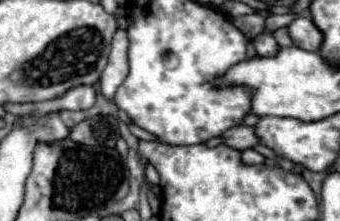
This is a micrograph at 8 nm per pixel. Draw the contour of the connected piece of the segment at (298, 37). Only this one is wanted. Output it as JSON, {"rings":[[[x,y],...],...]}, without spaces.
{"rings":[[[303,16],[295,18],[289,24],[289,34],[291,34],[291,40],[295,46],[309,50],[309,52],[317,52],[323,42],[321,30],[317,30],[317,26],[313,24],[311,18],[303,18]]]}

